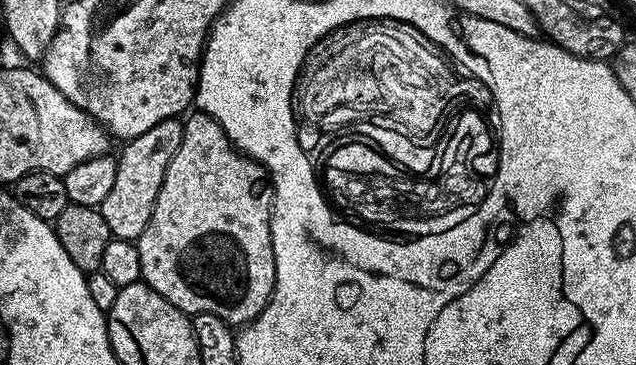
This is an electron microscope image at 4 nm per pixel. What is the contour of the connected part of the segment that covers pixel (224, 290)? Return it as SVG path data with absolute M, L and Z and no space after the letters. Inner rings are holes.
M190 113L183 122L179 152L167 164L167 176L163 176L163 188L159 188L151 220L136 239L142 279L163 300L171 300L175 308L187 315L219 316L219 320L234 328L253 322L269 303L277 279L269 223L272 218L273 183L264 166L234 148L221 125L211 116Z

